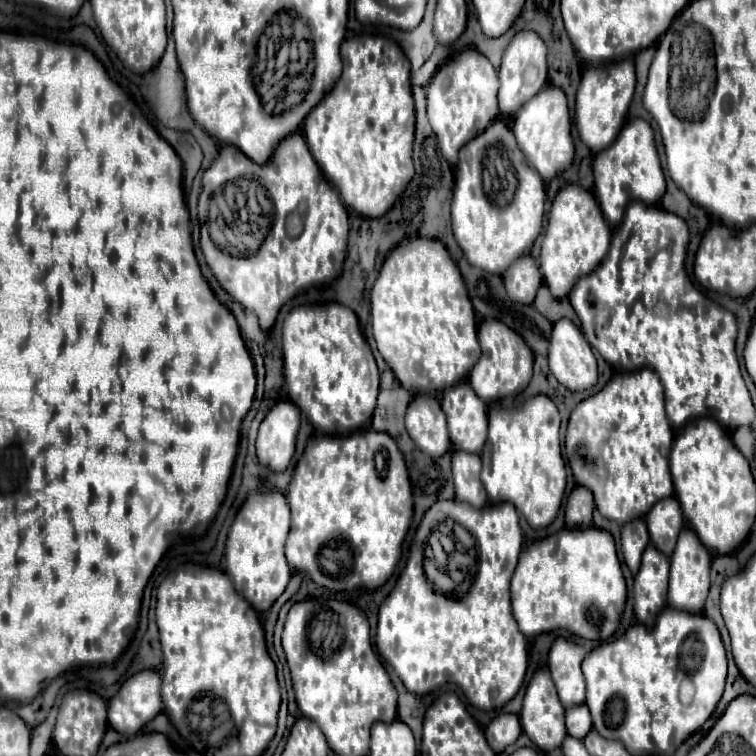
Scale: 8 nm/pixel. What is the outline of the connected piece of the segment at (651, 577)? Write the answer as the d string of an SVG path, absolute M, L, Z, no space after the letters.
M647 545L633 585L633 609L639 623L653 627L657 613L665 607L667 601L667 579L669 557L655 549L655 545Z

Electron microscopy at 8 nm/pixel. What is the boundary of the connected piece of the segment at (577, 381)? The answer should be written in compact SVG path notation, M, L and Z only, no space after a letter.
M559 319L553 325L549 369L571 391L585 391L597 383L597 359L585 335L571 319Z

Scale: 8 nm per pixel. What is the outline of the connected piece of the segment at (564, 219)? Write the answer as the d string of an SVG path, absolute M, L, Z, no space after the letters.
M567 183L553 199L549 223L539 255L541 273L553 297L557 299L567 297L575 281L591 273L599 265L599 261L607 255L609 241L611 241L611 231L593 193L577 183Z

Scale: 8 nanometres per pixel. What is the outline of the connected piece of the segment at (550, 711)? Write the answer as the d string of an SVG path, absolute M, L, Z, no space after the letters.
M539 669L533 679L527 685L525 691L525 699L523 699L523 711L519 715L521 719L521 727L523 731L529 735L529 739L539 745L541 751L551 751L555 747L559 747L567 735L565 731L565 709L555 693L555 685L551 681L551 673L547 673L547 669Z

